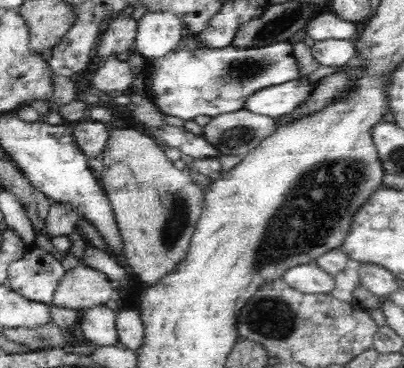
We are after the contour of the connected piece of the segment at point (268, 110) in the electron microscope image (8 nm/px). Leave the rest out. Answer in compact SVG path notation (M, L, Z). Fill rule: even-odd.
M306 78L268 86L250 96L245 108L256 115L282 118L298 109L302 102L308 101L316 87L318 82L310 84Z

